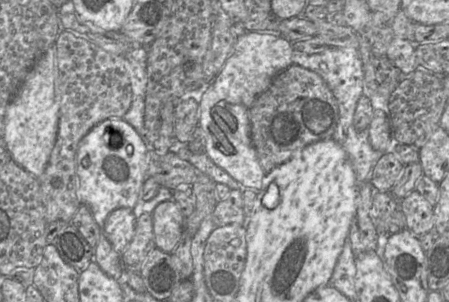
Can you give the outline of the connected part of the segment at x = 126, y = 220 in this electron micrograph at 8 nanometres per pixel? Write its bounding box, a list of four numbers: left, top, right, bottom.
[104,208,136,253]

